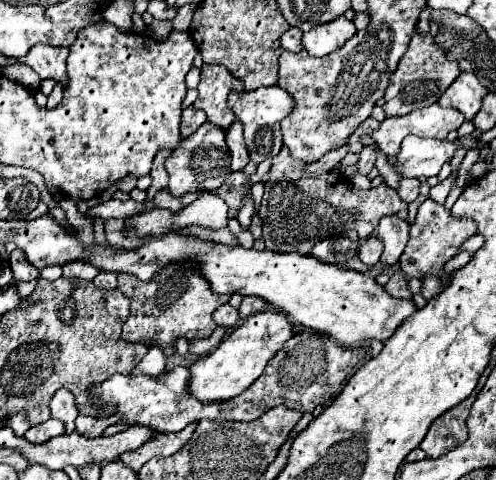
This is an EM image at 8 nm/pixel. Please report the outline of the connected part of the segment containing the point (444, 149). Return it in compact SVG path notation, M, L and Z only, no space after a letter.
M408 135L402 141L402 147L396 155L398 165L396 171L402 177L432 177L438 175L442 165L448 163L454 155L454 149L464 145L464 149L474 149L478 141L474 137L460 137L454 143L436 141L436 139L420 139Z

